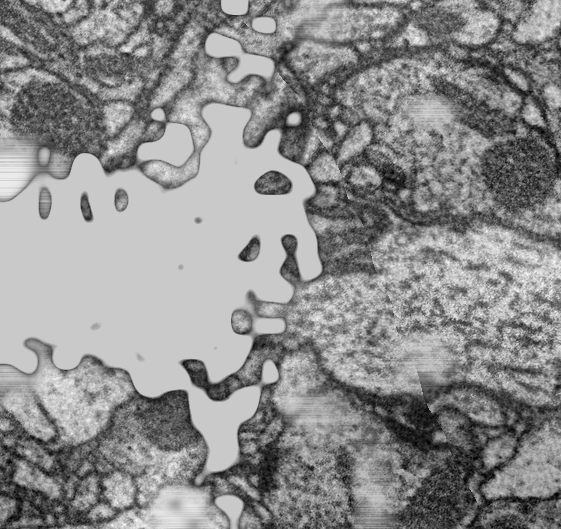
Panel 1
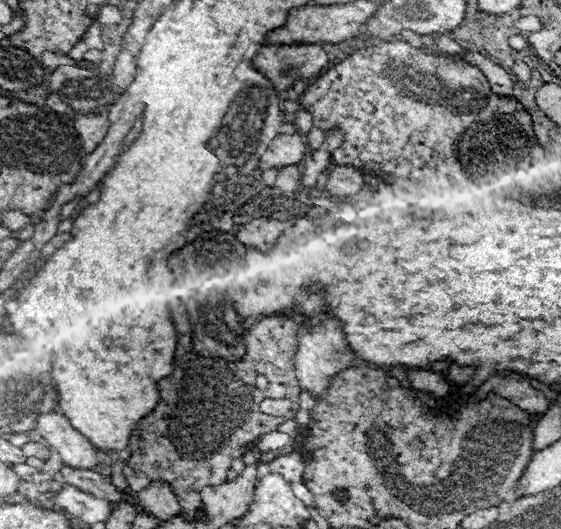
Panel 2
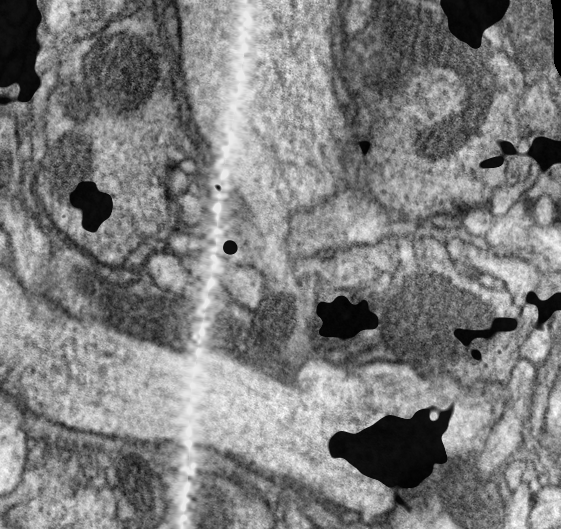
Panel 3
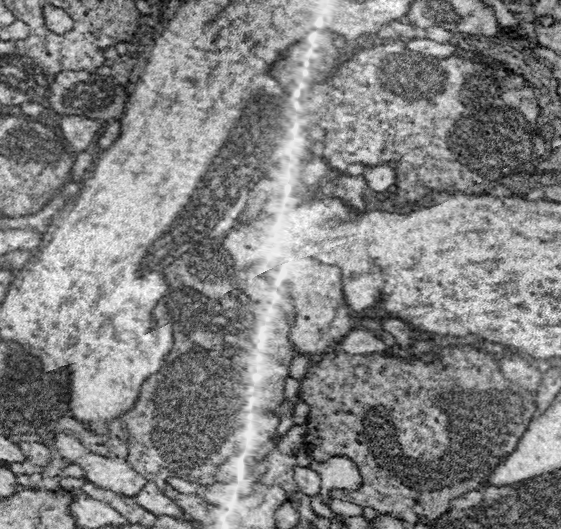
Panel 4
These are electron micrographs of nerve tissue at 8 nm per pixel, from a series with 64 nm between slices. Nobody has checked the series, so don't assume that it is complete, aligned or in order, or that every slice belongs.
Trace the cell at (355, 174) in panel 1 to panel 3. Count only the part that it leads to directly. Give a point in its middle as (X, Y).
(189, 208)

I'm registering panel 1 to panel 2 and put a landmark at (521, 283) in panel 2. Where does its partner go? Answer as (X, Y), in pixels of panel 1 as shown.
(510, 309)

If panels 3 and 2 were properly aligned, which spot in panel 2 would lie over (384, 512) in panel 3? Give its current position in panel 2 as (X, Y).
(13, 322)

